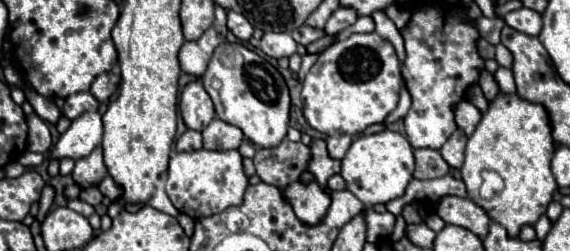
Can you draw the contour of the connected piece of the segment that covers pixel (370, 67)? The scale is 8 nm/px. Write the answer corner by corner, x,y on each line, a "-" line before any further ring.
353,33
329,45
303,81
303,115
323,135
355,135
373,123
383,123
397,107
401,91
401,61
393,45
381,35

